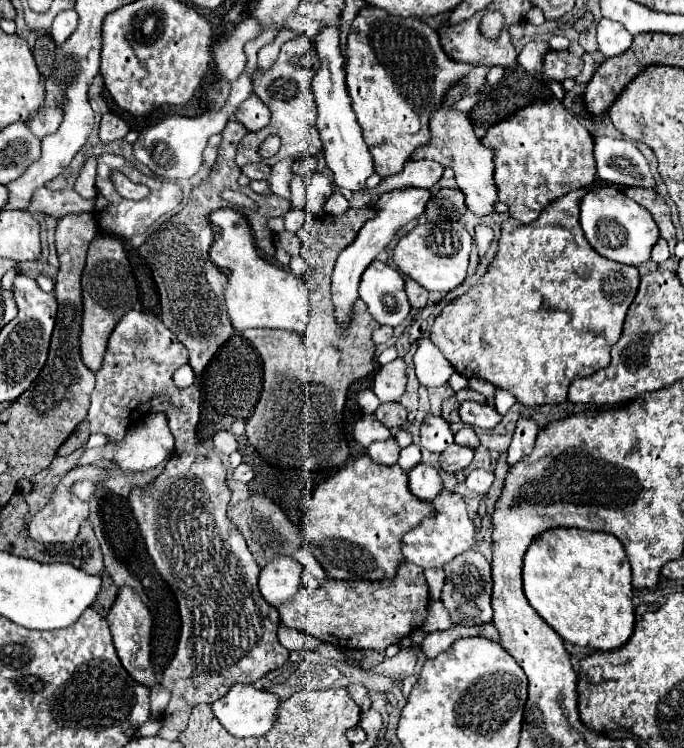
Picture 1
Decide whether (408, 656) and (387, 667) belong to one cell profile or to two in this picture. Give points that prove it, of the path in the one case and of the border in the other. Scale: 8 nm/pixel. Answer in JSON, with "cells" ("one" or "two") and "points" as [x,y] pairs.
{"cells":"one","points":[[397,662]]}

